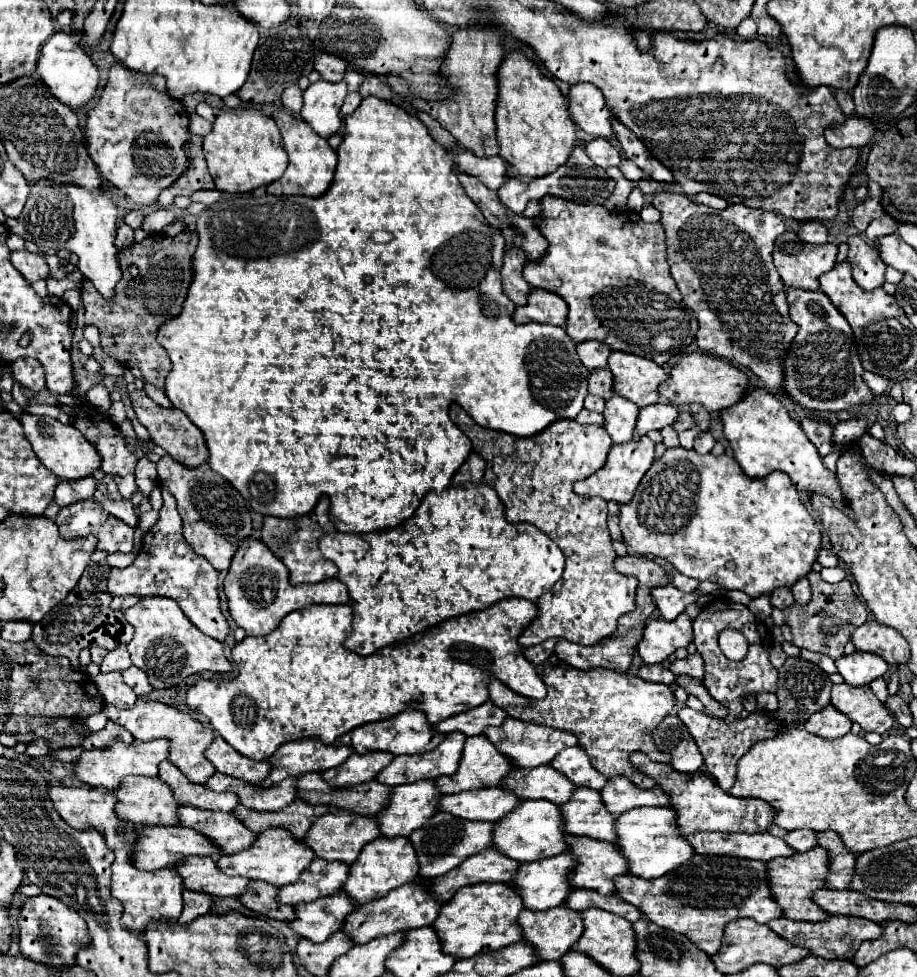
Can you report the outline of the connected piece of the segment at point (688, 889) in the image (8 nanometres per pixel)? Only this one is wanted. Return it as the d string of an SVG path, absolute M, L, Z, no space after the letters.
M693 855L675 871L651 881L619 875L615 877L615 895L635 905L651 923L687 935L707 955L719 951L723 929L729 921L749 917L757 923L769 923L783 915L781 907L769 897L765 863L737 857Z

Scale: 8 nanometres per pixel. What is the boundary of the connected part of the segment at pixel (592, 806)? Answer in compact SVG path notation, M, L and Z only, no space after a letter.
M587 787L575 789L559 811L563 811L565 833L615 843L615 815L605 809L599 791Z

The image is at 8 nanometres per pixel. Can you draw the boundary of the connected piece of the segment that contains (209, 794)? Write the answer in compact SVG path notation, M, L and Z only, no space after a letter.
M171 761L159 763L159 779L171 787L175 799L181 805L229 813L239 803L239 797L229 793L229 791L227 793L215 793L215 791L207 789L205 785L191 783Z

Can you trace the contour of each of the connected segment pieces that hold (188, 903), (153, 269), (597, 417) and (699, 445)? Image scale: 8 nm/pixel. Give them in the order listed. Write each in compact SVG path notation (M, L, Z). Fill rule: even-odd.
M183 891L183 913L179 917L179 925L191 923L191 919L197 919L199 915L207 915L211 911L213 899L205 893L193 893L193 891Z
M183 231L177 237L149 235L141 243L119 251L119 263L123 267L123 279L117 283L115 303L107 303L95 291L95 287L89 281L83 281L83 285L81 285L81 297L83 297L83 305L85 305L85 323L95 325L101 331L101 347L103 347L103 351L107 355L111 355L113 359L121 361L121 363L141 367L143 373L149 375L149 383L157 385L159 389L165 387L165 377L167 377L167 373L171 369L171 361L169 361L167 351L163 347L159 347L159 343L157 343L157 331L169 319L167 309L177 309L177 315L179 315L179 311L181 311L181 307L183 307L183 303L187 299L187 291L189 291L189 285L191 285L191 279L193 279L191 261L193 261L193 255L195 255L195 247L197 247L197 231ZM131 265L135 265L139 269L137 277L131 277L131 273L125 269L125 267L131 267ZM129 281L135 283L133 293L129 293L129 289L127 289Z
M583 409L583 411L577 415L575 421L579 421L579 425L601 425L601 427L603 427L603 415L601 415L601 413L591 413L591 411L587 411L587 409Z
M699 433L697 437L695 437L695 451L697 453L709 453L711 451L711 447L715 445L715 439L711 437L711 433Z

